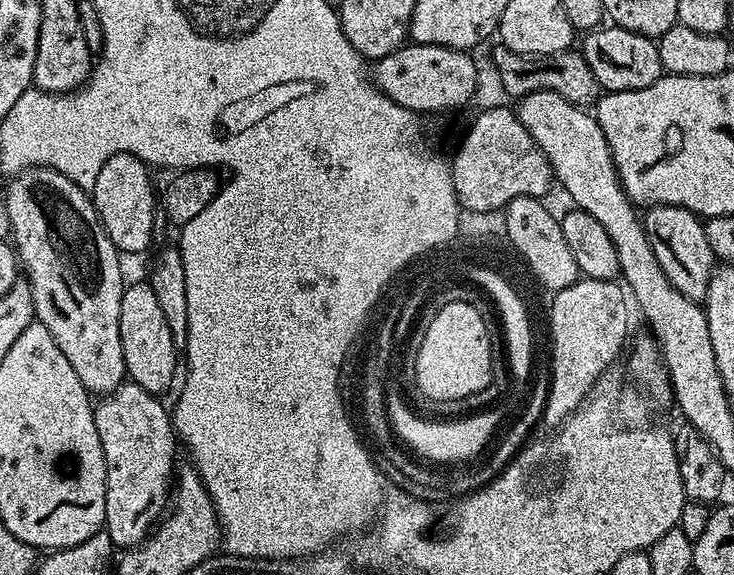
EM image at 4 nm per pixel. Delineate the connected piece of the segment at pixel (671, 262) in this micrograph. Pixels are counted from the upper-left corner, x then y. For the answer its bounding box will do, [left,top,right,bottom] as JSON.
[642,204,718,302]

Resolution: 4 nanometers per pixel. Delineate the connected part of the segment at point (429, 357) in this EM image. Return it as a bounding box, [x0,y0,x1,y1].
[416,302,492,401]

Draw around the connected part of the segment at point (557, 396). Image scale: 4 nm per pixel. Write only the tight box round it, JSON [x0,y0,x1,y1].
[542,278,630,426]

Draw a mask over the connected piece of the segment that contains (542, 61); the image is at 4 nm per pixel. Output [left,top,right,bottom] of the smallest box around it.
[491,46,602,110]

